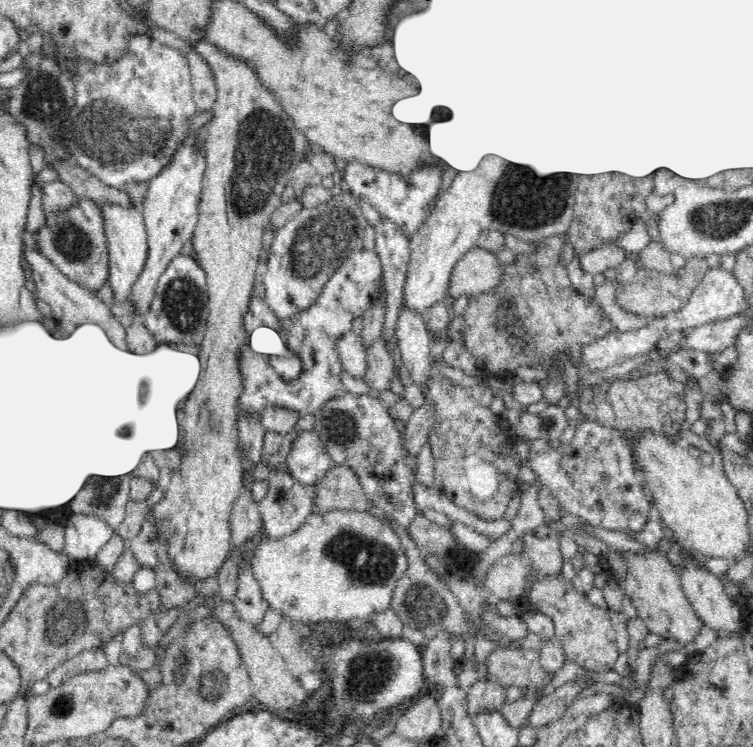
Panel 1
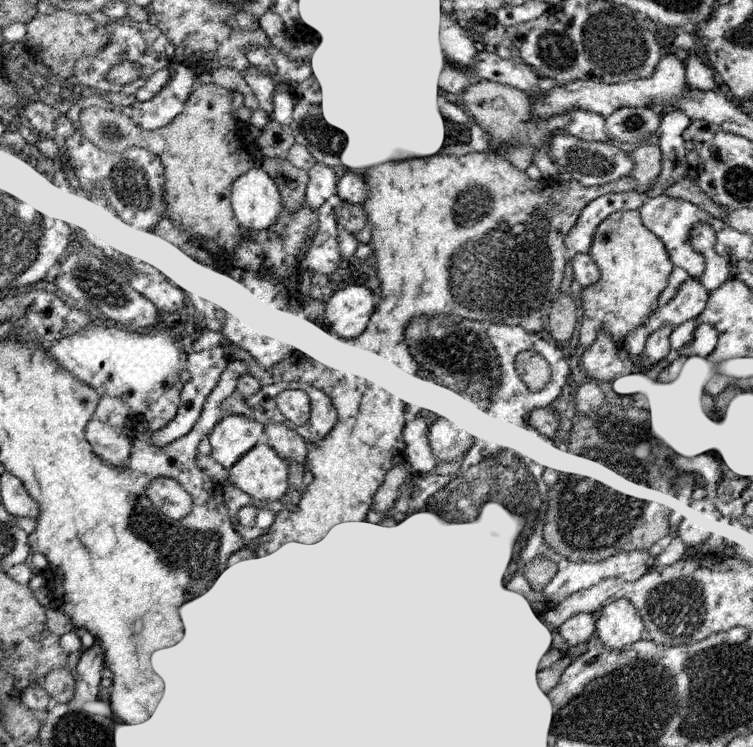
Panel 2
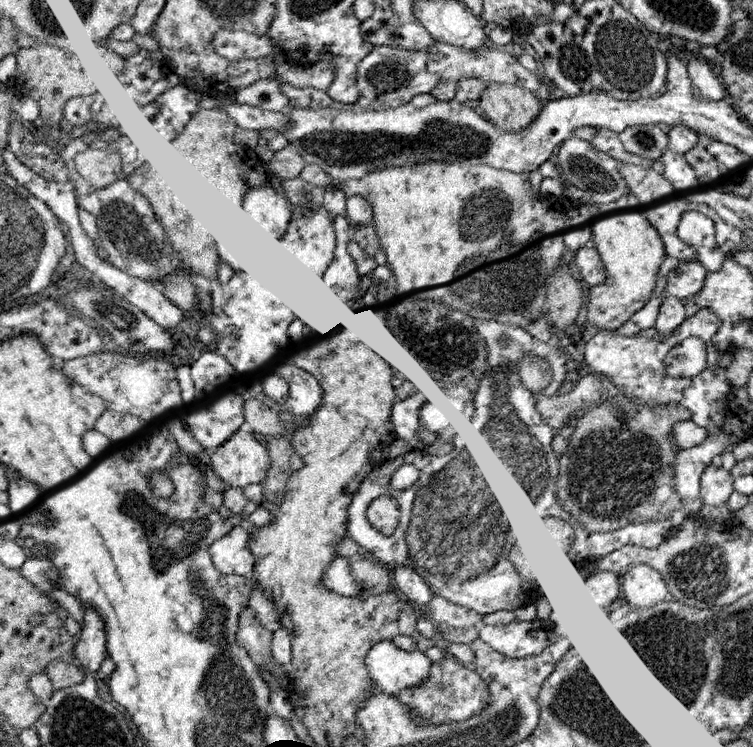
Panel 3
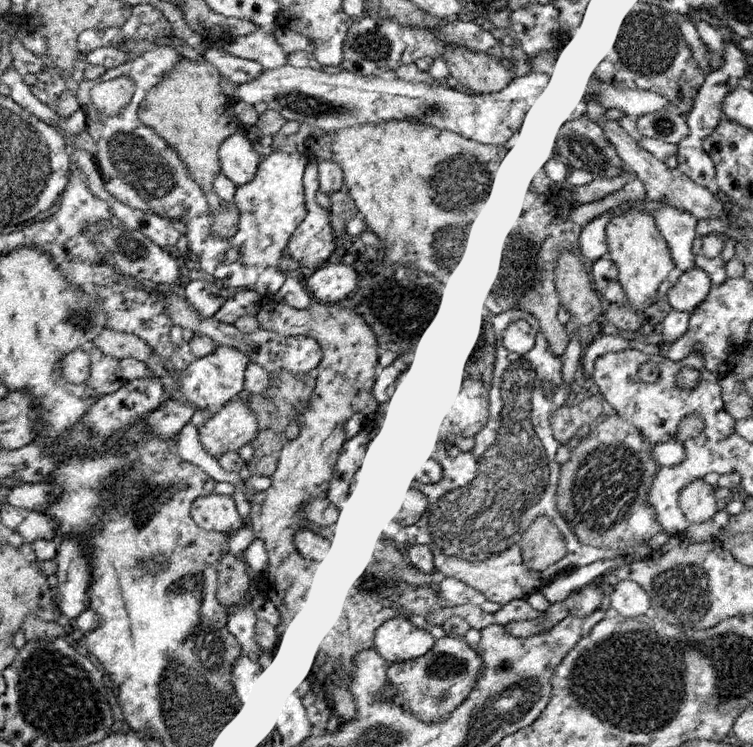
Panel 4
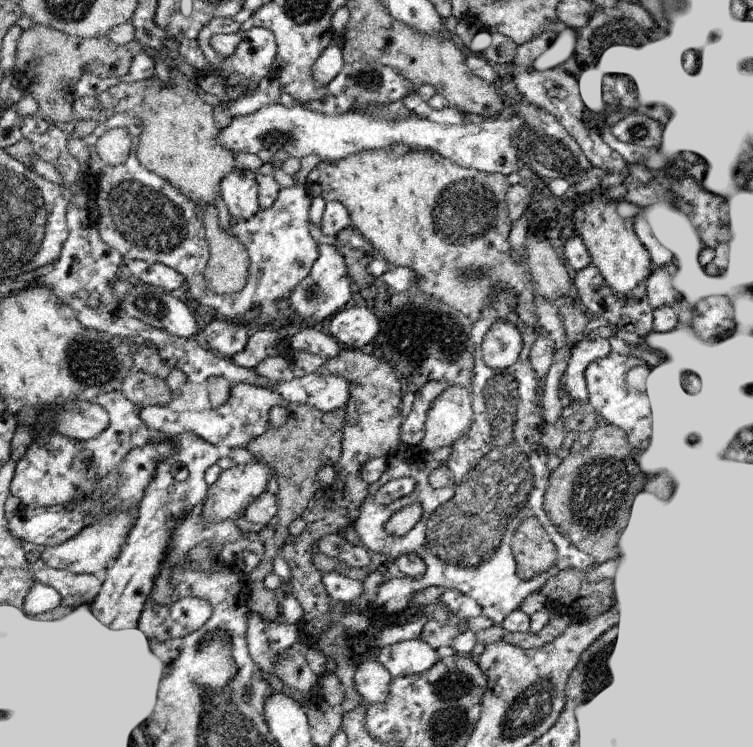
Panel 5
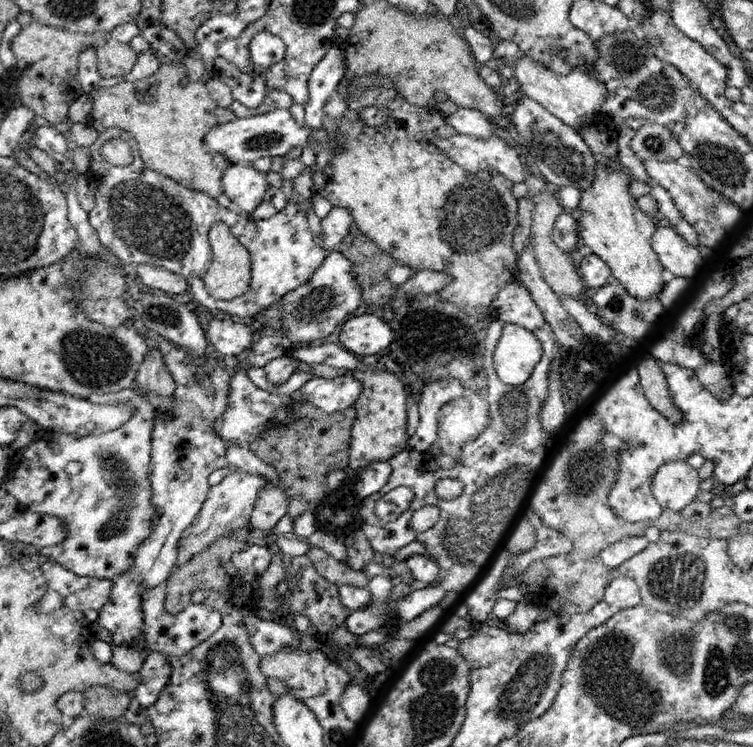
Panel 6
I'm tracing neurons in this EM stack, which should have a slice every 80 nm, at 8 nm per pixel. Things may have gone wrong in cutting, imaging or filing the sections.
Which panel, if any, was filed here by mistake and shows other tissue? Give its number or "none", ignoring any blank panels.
1

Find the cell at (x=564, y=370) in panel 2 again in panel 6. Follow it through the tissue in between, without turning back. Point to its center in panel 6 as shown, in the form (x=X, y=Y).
(x=511, y=473)

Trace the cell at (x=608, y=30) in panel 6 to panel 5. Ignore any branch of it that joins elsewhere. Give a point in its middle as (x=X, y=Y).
(x=576, y=11)

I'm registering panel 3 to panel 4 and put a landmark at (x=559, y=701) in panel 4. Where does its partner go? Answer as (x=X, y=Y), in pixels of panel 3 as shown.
(x=551, y=719)

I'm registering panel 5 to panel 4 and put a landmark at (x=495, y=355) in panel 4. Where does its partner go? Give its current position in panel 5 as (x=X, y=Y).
(x=478, y=368)

